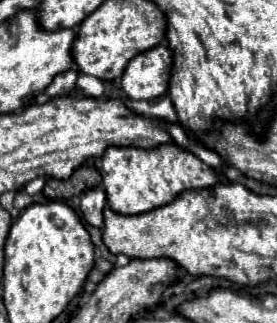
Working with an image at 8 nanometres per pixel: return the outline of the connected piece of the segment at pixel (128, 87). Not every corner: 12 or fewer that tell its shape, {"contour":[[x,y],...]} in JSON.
{"contour":[[157,45],[133,57],[121,77],[129,99],[167,93],[171,53]]}

